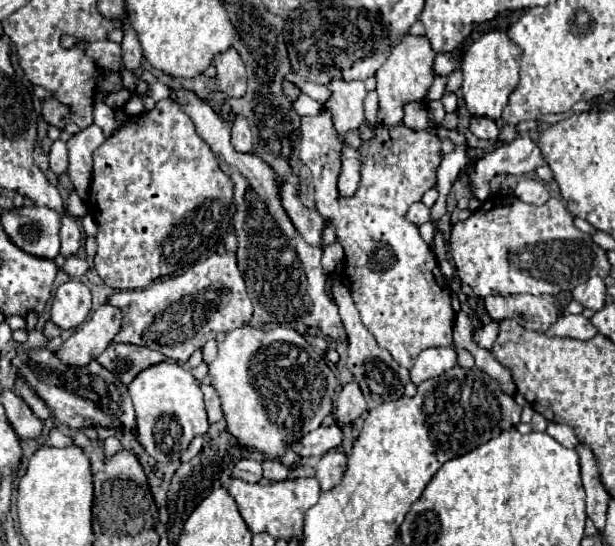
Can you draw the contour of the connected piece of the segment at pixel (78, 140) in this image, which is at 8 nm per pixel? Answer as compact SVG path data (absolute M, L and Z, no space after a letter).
M91 124L83 130L79 130L75 136L67 140L69 150L69 166L67 176L71 178L75 192L81 196L81 200L87 198L87 188L91 182L91 170L93 170L93 152L97 146L101 146L105 140L99 126Z

